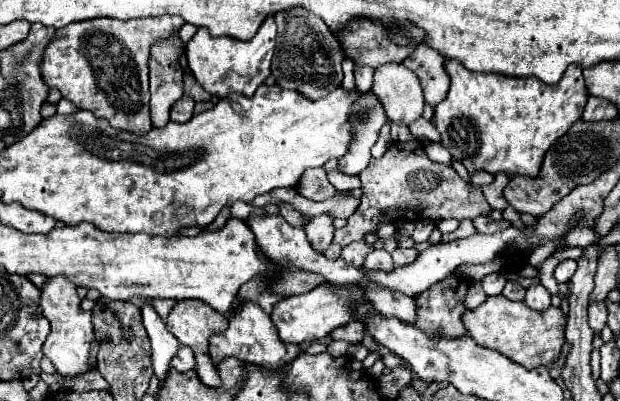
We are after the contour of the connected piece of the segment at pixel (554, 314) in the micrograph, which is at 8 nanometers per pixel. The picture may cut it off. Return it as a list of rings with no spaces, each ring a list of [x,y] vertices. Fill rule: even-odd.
[[[489,296],[475,310],[467,310],[461,320],[469,336],[479,346],[497,350],[499,354],[507,356],[509,360],[525,368],[537,368],[537,366],[547,366],[555,362],[563,346],[565,316],[561,308],[551,306],[547,314],[535,314],[535,310],[529,310],[525,302],[513,302],[513,300],[507,300],[505,296]]]

